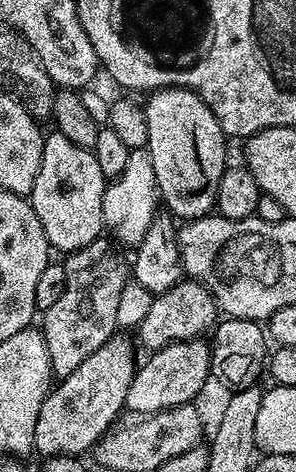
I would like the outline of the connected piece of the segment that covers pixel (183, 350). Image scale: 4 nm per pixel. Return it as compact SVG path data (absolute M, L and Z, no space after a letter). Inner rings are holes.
M206 340L174 341L165 347L154 350L147 362L140 364L133 375L133 383L129 383L129 395L126 408L132 409L135 415L150 415L160 413L162 409L172 409L178 405L192 404L195 396L206 387L211 377L211 346Z

